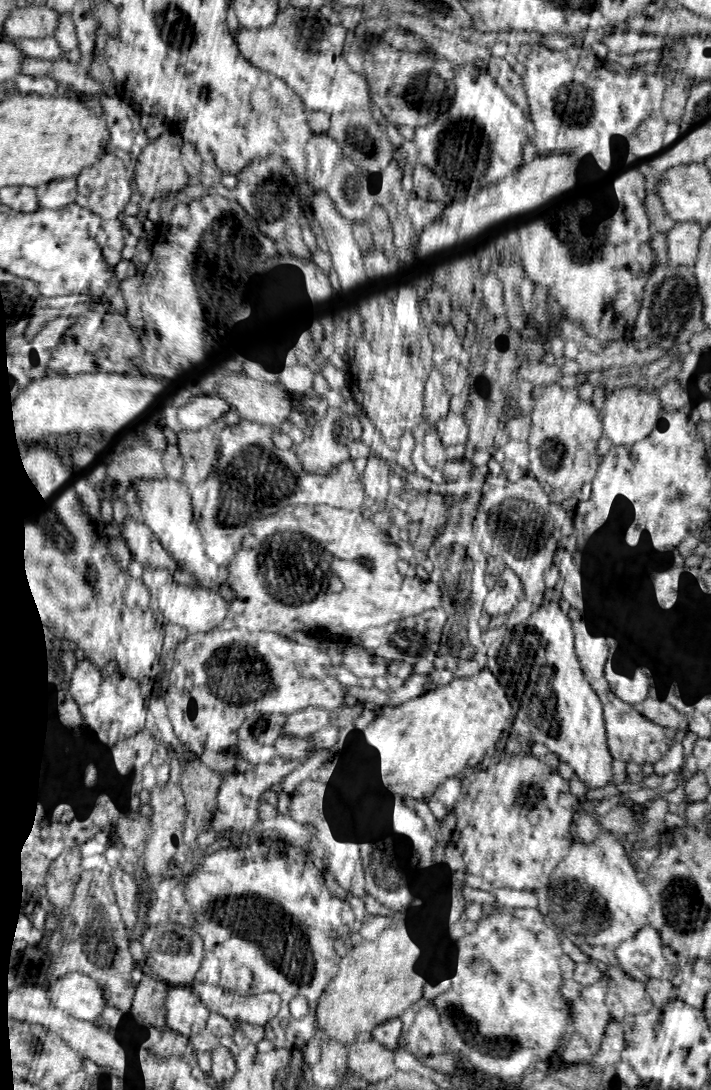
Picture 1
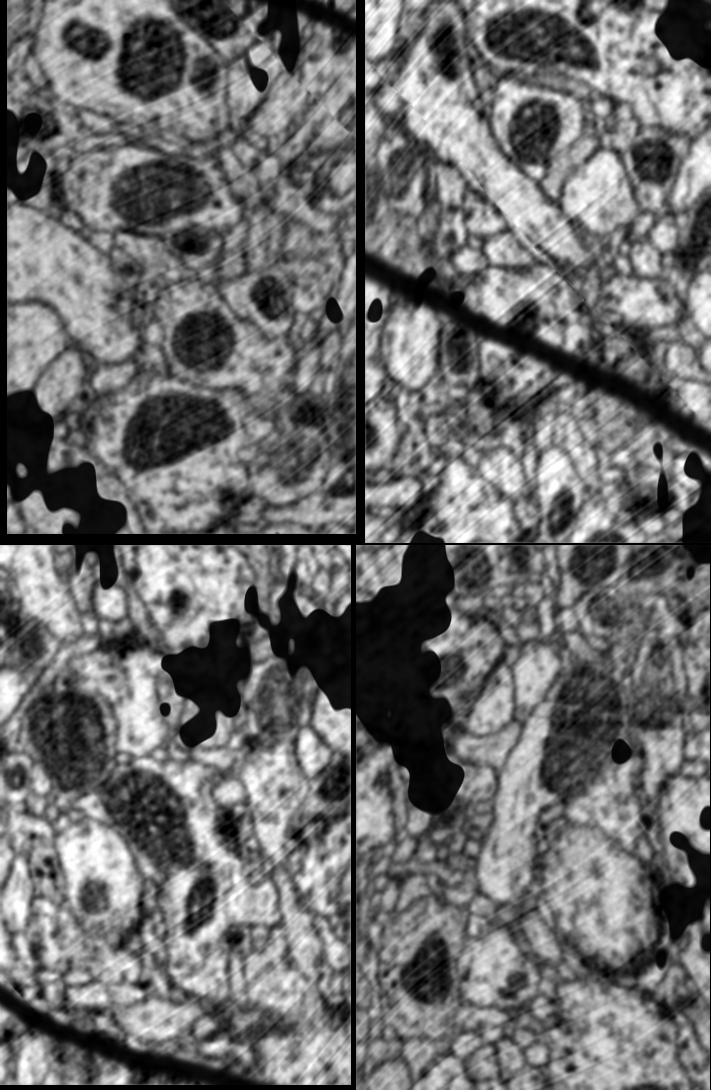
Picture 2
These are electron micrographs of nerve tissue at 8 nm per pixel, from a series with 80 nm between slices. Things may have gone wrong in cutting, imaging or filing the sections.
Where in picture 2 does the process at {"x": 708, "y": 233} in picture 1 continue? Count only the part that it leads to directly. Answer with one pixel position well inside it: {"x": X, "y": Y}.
{"x": 410, "y": 341}

